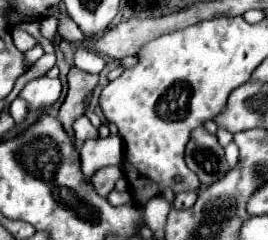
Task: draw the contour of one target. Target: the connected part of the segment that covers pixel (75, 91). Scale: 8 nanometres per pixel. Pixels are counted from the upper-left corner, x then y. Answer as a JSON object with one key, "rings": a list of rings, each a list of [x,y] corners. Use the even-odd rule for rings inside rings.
{"rings":[[[76,67],[70,69],[70,73],[68,73],[68,87],[70,89],[68,89],[66,101],[62,103],[60,113],[58,113],[58,119],[60,119],[64,131],[70,137],[74,135],[72,123],[74,123],[76,117],[82,117],[84,115],[86,105],[88,105],[88,97],[92,95],[92,91],[94,91],[96,85],[98,85],[98,75],[80,71]]]}

